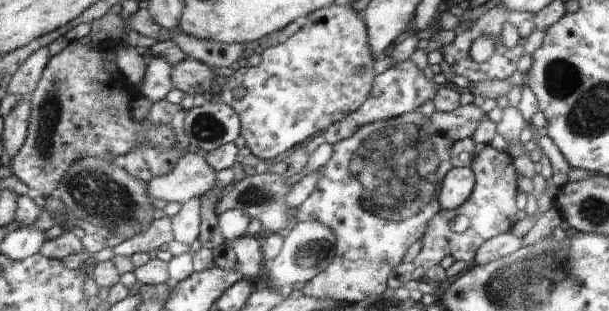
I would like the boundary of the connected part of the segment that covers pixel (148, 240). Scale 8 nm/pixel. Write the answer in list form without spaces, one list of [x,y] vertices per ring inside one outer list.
[[[169,216],[154,219],[151,226],[137,236],[126,239],[113,247],[114,256],[133,256],[139,253],[154,255],[173,241],[172,224]]]

